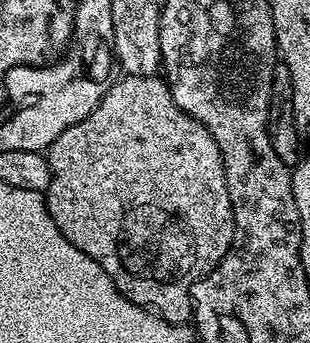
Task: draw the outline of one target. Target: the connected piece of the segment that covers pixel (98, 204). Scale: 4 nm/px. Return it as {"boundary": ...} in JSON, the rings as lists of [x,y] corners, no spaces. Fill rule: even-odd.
{"boundary":[[[127,75],[120,83],[112,82],[98,107],[93,108],[84,119],[77,121],[77,125],[69,125],[69,129],[65,129],[65,133],[61,133],[61,137],[51,143],[45,154],[47,164],[51,167],[51,184],[47,186],[45,198],[49,213],[61,234],[70,243],[77,245],[81,253],[93,257],[93,261],[97,261],[97,265],[101,265],[101,269],[109,273],[113,285],[129,301],[147,308],[165,321],[186,324],[193,315],[191,288],[226,257],[235,236],[235,218],[227,188],[223,155],[209,129],[205,129],[205,125],[179,108],[177,101],[173,101],[170,86],[162,78],[155,75]]]}

